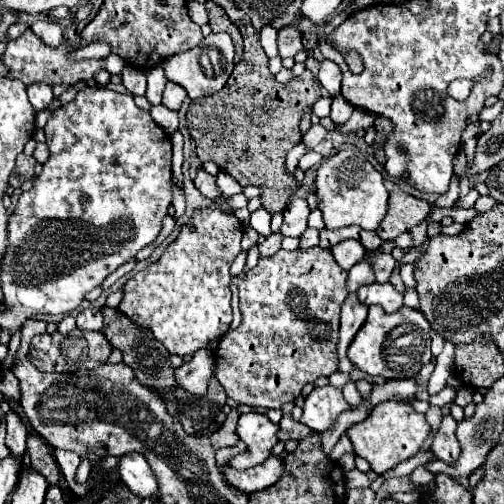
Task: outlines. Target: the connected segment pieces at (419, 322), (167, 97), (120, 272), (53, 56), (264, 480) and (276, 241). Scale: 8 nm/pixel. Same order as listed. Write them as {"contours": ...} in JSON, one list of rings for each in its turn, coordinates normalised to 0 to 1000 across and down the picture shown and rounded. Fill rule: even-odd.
{"contours":[[[[740,605],[732,609],[732,629],[724,645],[712,653],[700,681],[692,685],[692,712],[716,736],[740,748],[760,748],[768,756],[823,748],[835,724],[851,720],[859,708],[851,657],[855,649],[839,629],[839,621],[815,609],[796,609],[784,621],[764,621],[756,609]]],[[[335,161],[335,165],[327,169],[327,181],[323,181],[323,208],[327,208],[331,216],[355,220],[355,212],[359,212],[359,204],[363,204],[367,192],[371,192],[367,177],[359,177],[359,169]]],[[[268,512],[260,514],[252,522],[238,528],[228,540],[216,546],[202,562],[202,569],[206,575],[214,573],[218,565],[224,565],[234,554],[238,554],[248,544],[256,542],[266,534],[272,520]]],[[[54,58],[42,73],[22,77],[14,85],[14,97],[2,113],[6,129],[14,133],[14,153],[18,157],[42,157],[50,169],[65,165],[93,165],[93,169],[129,169],[145,173],[157,161],[185,157],[196,141],[208,137],[208,117],[169,117],[169,121],[145,121],[145,93],[133,77],[121,81],[117,93],[101,93],[85,85],[62,58]]],[[[538,903],[534,915],[510,923],[510,927],[498,927],[498,931],[462,931],[462,927],[450,927],[446,931],[446,942],[454,950],[458,962],[466,962],[470,970],[486,974],[486,978],[506,978],[506,974],[518,974],[518,970],[530,970],[534,962],[550,958],[554,946],[558,946],[558,923],[562,923],[562,911],[550,907],[550,903]]],[[[558,462],[534,466],[534,470],[522,478],[522,490],[514,490],[514,494],[518,494],[518,510],[538,510],[538,506],[546,506],[546,502],[558,494],[558,478],[562,478],[562,466],[558,466]]]]}

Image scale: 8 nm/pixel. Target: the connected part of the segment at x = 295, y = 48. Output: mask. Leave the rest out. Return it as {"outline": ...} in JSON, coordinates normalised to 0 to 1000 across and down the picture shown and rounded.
{"outline":[[[581,50],[554,58],[554,109],[558,113],[585,113],[601,97],[597,62]]]}

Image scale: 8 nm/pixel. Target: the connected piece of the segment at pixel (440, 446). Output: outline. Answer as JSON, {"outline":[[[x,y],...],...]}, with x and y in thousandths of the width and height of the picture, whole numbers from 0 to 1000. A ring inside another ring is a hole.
{"outline":[[[883,823],[855,879],[855,895],[863,899],[863,907],[883,919],[903,919],[911,911],[911,879],[903,867],[903,847],[907,835],[895,823]]]}

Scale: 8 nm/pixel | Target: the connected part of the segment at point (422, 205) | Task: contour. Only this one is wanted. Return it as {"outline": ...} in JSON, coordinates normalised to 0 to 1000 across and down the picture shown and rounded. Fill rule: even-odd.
{"outline":[[[768,359],[764,371],[772,379],[772,419],[760,442],[752,446],[748,466],[760,478],[780,478],[788,474],[788,466],[808,462],[823,446],[831,446],[855,423],[855,407],[843,395],[827,395],[804,383],[780,359]]]}

